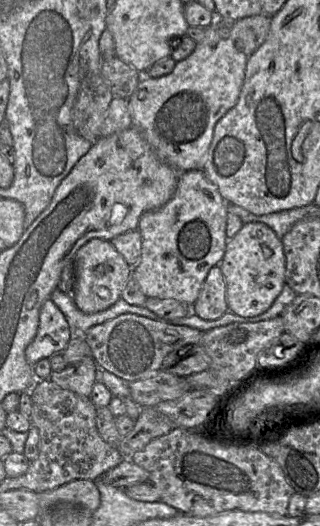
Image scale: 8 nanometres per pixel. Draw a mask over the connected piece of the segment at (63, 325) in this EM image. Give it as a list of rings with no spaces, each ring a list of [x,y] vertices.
[[[50,299],[43,303],[35,338],[25,350],[27,362],[34,367],[43,359],[62,353],[75,335],[62,311]]]

